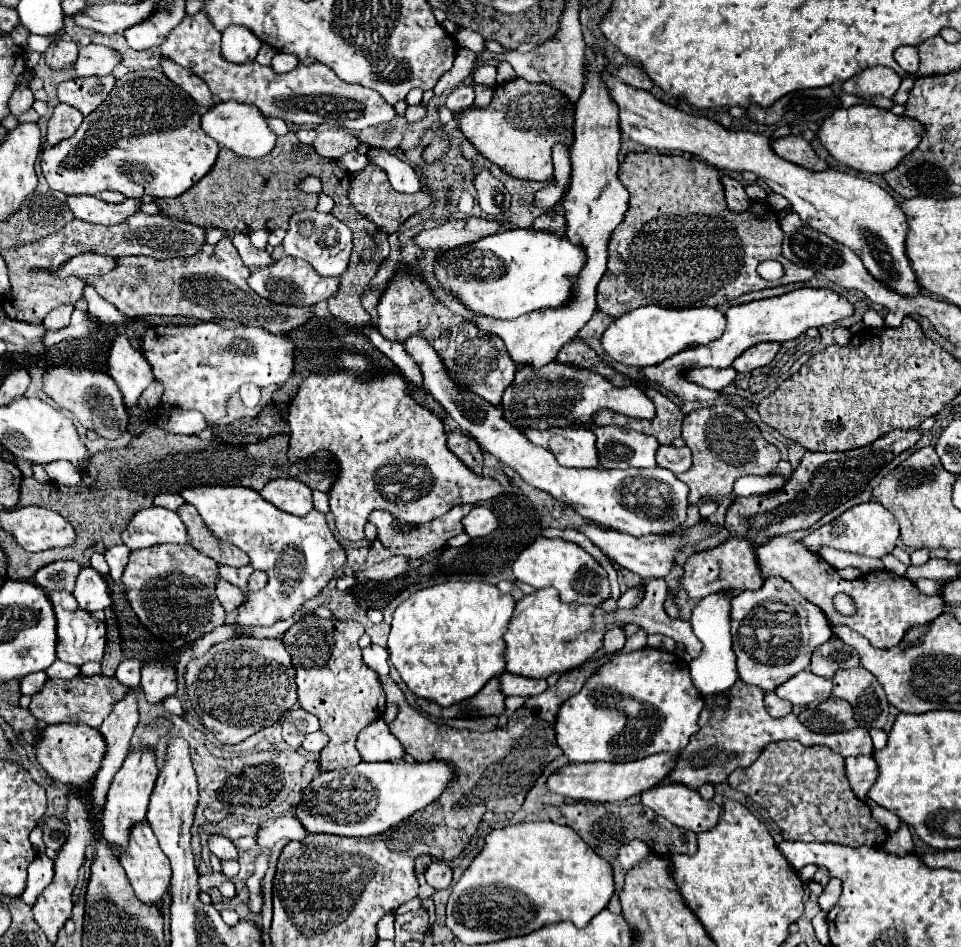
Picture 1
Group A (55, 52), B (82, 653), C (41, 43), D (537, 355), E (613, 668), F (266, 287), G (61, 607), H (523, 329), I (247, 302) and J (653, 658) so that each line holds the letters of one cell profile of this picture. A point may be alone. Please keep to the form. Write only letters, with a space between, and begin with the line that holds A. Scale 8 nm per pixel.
A
B G
C
D H
E J
F
I

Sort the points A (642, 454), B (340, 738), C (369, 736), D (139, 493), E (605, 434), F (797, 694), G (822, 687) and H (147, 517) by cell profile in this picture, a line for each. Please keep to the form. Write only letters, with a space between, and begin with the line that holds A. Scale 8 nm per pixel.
A E
B
C
D
F G
H

